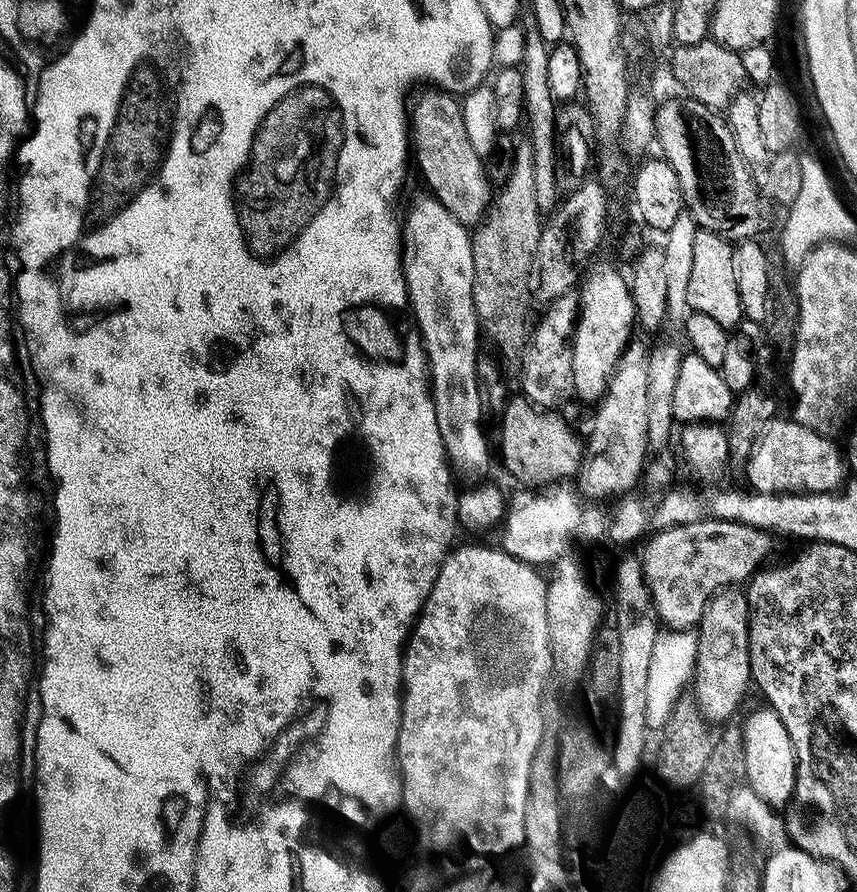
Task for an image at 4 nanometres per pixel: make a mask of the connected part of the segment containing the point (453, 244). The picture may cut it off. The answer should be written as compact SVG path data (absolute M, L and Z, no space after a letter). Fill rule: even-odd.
M423 194L408 208L408 217L402 220L402 259L404 262L404 281L408 287L408 302L410 305L411 315L416 315L414 319L415 327L418 329L418 335L424 342L424 355L428 357L428 369L430 371L430 383L432 386L432 401L436 406L436 428L439 429L444 439L444 450L447 459L451 465L464 472L469 472L472 476L480 476L488 468L492 456L488 453L488 436L484 433L484 419L486 413L484 403L478 394L478 374L476 373L476 358L481 351L482 345L482 329L480 321L476 318L474 310L474 254L472 253L472 237L469 229L462 222L458 222L458 218L454 218L454 214L450 214L450 210L446 210L446 206L442 206L442 202L438 202L435 196L431 194Z

